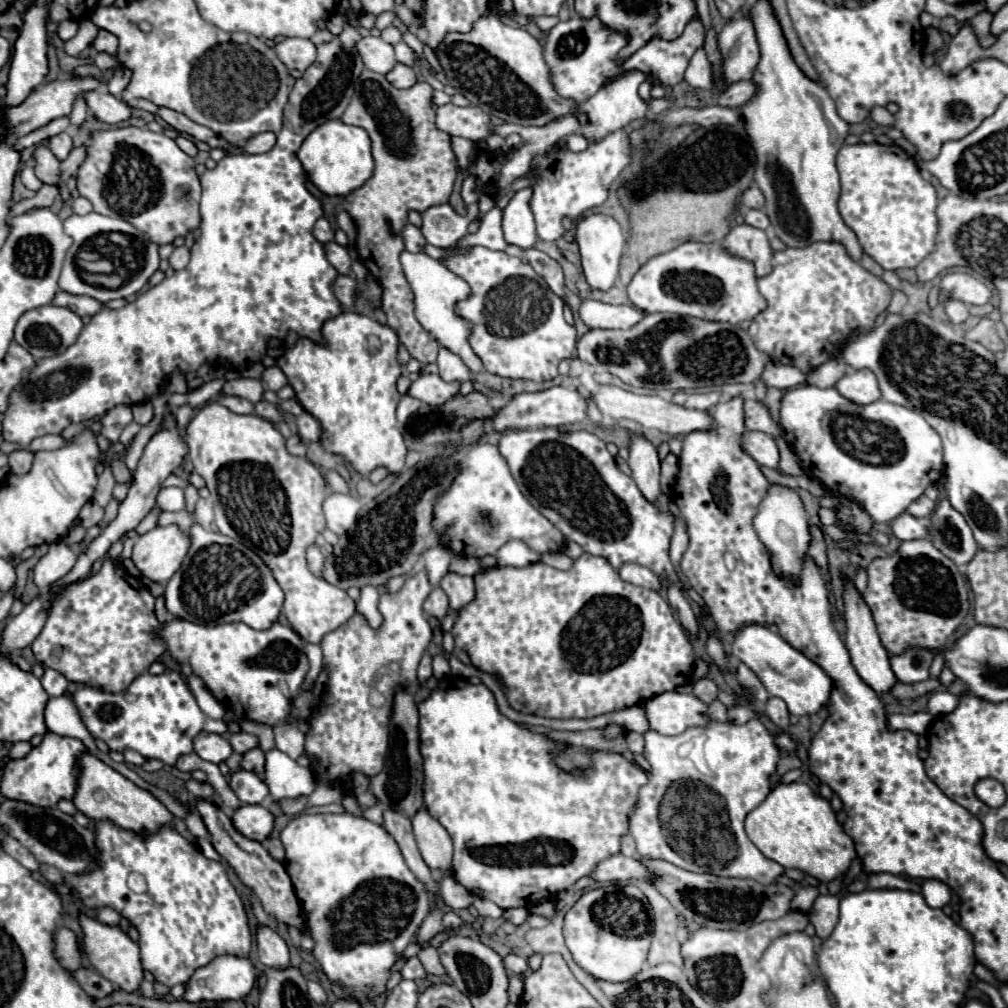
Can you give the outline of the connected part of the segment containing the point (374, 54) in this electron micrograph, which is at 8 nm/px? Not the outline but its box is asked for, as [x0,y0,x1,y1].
[357,35,397,75]

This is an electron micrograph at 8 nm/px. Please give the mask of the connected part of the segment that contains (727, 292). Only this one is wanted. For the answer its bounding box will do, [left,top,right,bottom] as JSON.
[627,243,765,323]

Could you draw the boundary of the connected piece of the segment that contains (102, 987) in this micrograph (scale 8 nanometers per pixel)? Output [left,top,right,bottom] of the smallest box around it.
[73,967,115,999]

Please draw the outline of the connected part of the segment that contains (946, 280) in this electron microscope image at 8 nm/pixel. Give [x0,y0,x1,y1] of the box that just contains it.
[941,273,991,305]

